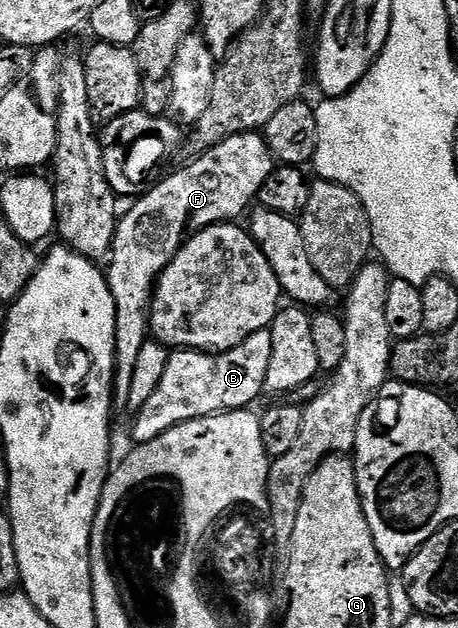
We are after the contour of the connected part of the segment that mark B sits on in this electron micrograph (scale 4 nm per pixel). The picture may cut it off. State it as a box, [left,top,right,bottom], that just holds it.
[134,329,272,444]

